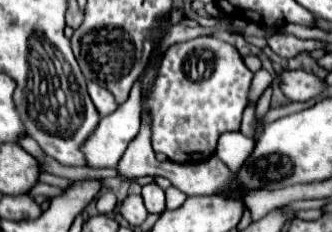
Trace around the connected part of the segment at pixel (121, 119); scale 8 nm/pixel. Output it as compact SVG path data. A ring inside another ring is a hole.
M139 82L133 86L127 102L123 102L115 112L111 112L109 116L103 116L99 120L99 126L93 130L93 134L89 136L89 140L85 140L83 148L83 156L89 168L115 168L127 148L127 144L139 134L139 126L141 126L141 102L139 102Z

